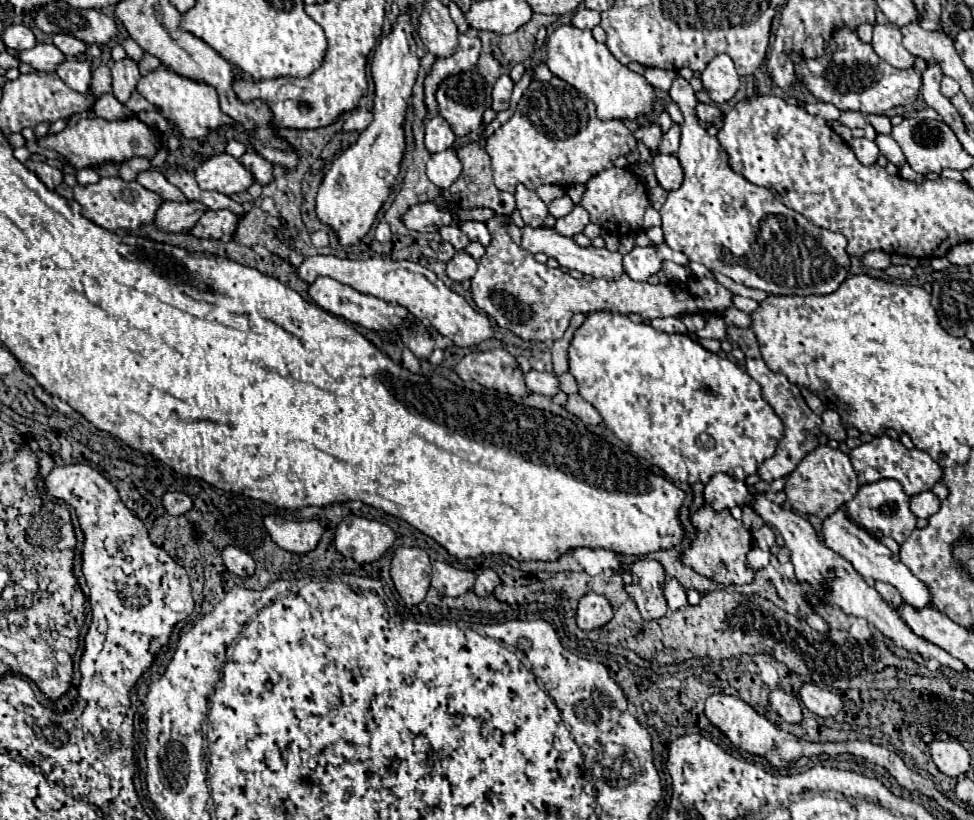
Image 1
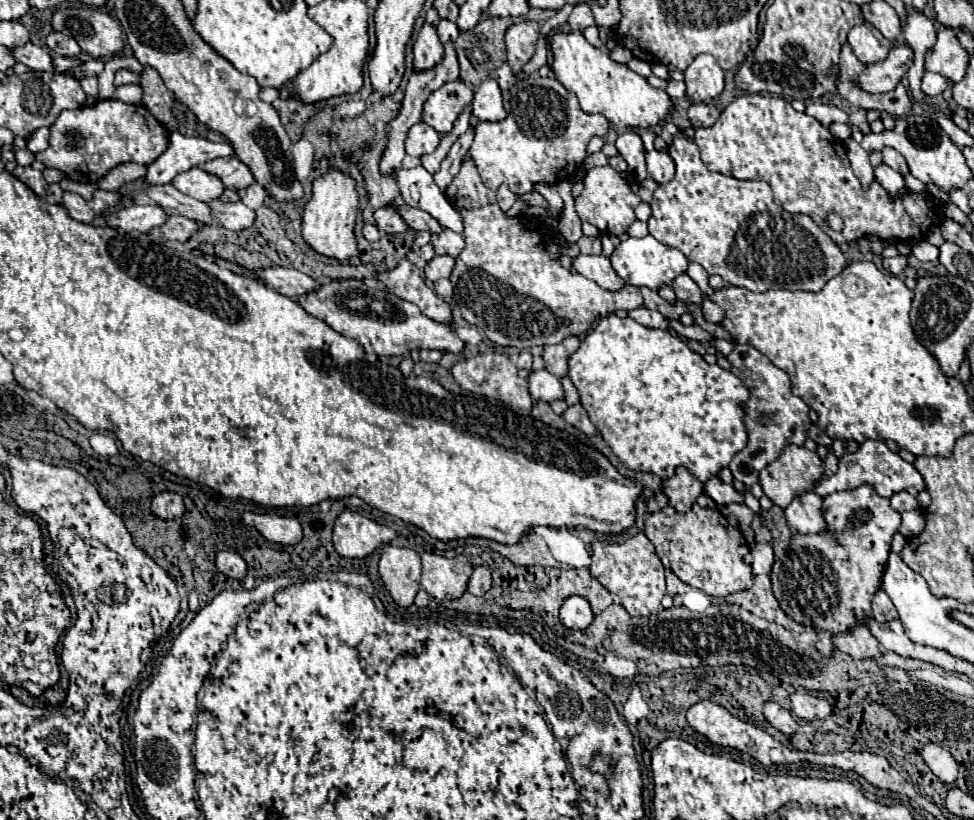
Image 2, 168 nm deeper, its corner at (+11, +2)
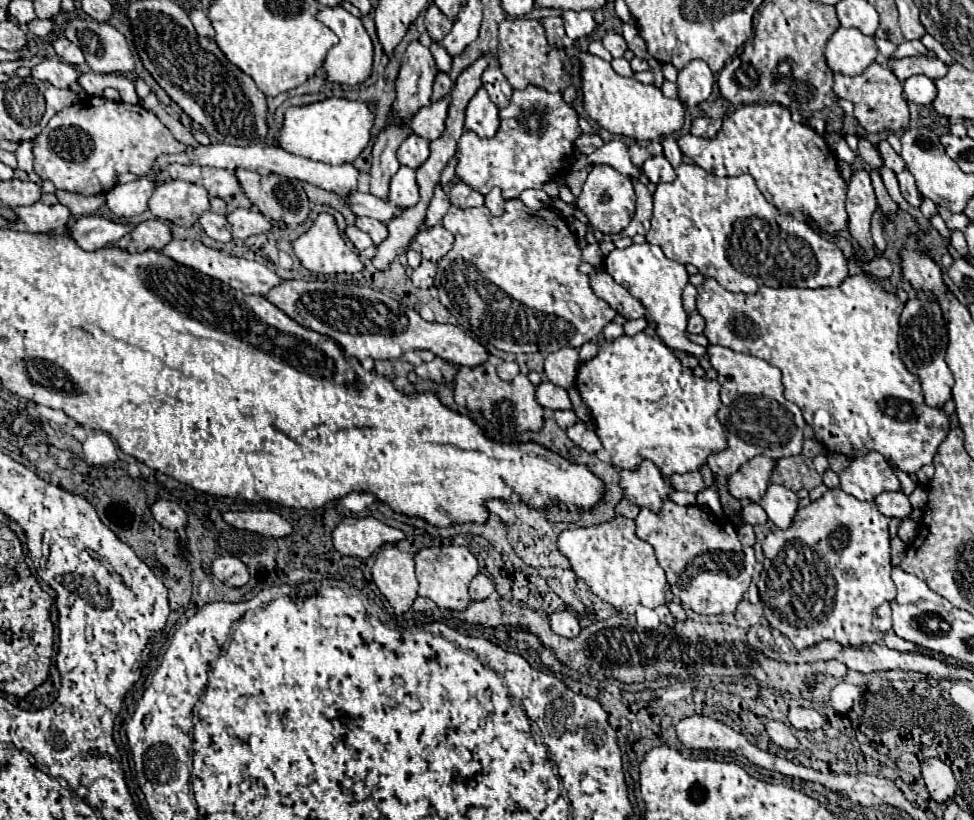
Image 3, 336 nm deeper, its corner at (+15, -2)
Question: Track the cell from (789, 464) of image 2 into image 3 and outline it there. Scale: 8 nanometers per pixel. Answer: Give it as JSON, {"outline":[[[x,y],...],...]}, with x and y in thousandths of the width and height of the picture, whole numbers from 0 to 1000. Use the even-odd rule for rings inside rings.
{"outline":[[[785,555],[773,557],[769,560],[769,565],[763,565],[759,570],[759,574],[755,574],[744,594],[746,599],[755,606],[755,609],[771,609],[771,611],[779,611],[790,591],[790,577],[794,572],[796,562],[792,562]]]}

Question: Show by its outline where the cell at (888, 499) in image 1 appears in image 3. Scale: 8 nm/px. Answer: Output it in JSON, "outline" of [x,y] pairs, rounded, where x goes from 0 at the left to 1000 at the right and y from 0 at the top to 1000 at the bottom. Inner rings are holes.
{"outline":[[[851,596],[831,618],[820,621],[812,643],[792,648],[783,660],[783,699],[779,728],[785,755],[802,770],[818,791],[833,789],[845,779],[855,779],[866,787],[905,784],[907,772],[896,767],[894,755],[900,740],[919,730],[921,718],[915,706],[915,667],[913,667],[913,630],[902,626],[896,611],[882,611],[863,596]],[[806,738],[812,738],[818,752],[804,752]]]}

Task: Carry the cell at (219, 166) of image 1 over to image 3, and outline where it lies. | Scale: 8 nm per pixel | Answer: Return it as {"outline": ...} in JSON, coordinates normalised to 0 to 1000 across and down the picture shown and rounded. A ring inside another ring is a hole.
{"outline":[[[174,221],[159,228],[153,243],[153,257],[184,277],[198,277],[202,267],[215,255],[215,238],[208,228],[192,221]]]}

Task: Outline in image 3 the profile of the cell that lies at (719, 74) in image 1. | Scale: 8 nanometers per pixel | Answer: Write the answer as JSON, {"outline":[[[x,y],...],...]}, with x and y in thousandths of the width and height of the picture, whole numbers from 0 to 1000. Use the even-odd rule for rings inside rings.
{"outline":[[[718,72],[709,74],[703,84],[697,87],[697,94],[695,94],[697,123],[703,130],[718,128],[730,116],[732,101],[734,101],[734,94],[724,74],[718,74]]]}

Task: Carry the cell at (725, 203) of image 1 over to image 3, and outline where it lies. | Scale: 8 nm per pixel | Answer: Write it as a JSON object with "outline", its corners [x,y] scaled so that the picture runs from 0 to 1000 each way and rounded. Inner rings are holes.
{"outline":[[[699,199],[695,206],[695,218],[691,223],[677,223],[670,238],[670,265],[668,279],[664,284],[664,294],[681,304],[681,309],[697,321],[709,321],[718,328],[722,338],[732,338],[740,350],[753,357],[775,357],[779,348],[790,350],[859,350],[872,338],[870,316],[857,296],[847,294],[841,284],[837,284],[822,265],[802,260],[794,252],[783,235],[777,230],[771,213],[759,216],[736,216],[726,211],[724,206]],[[767,279],[767,287],[751,294],[755,282]]]}

